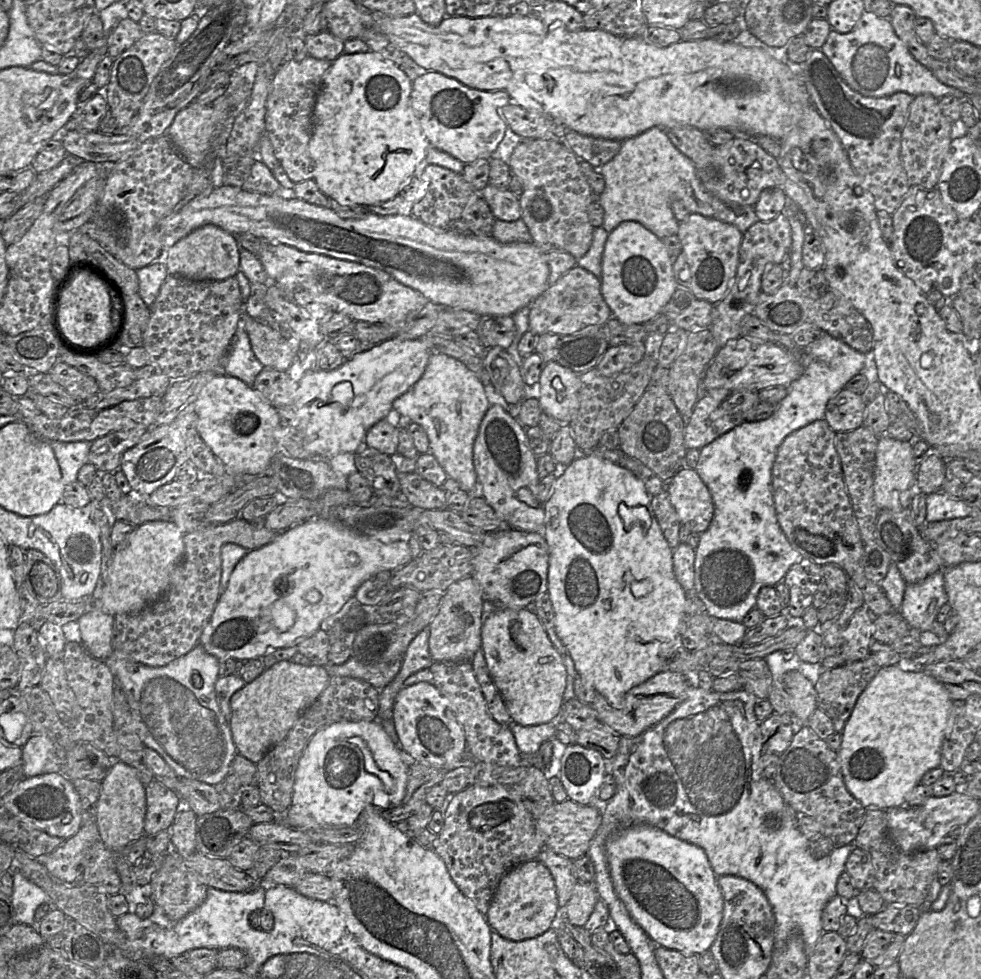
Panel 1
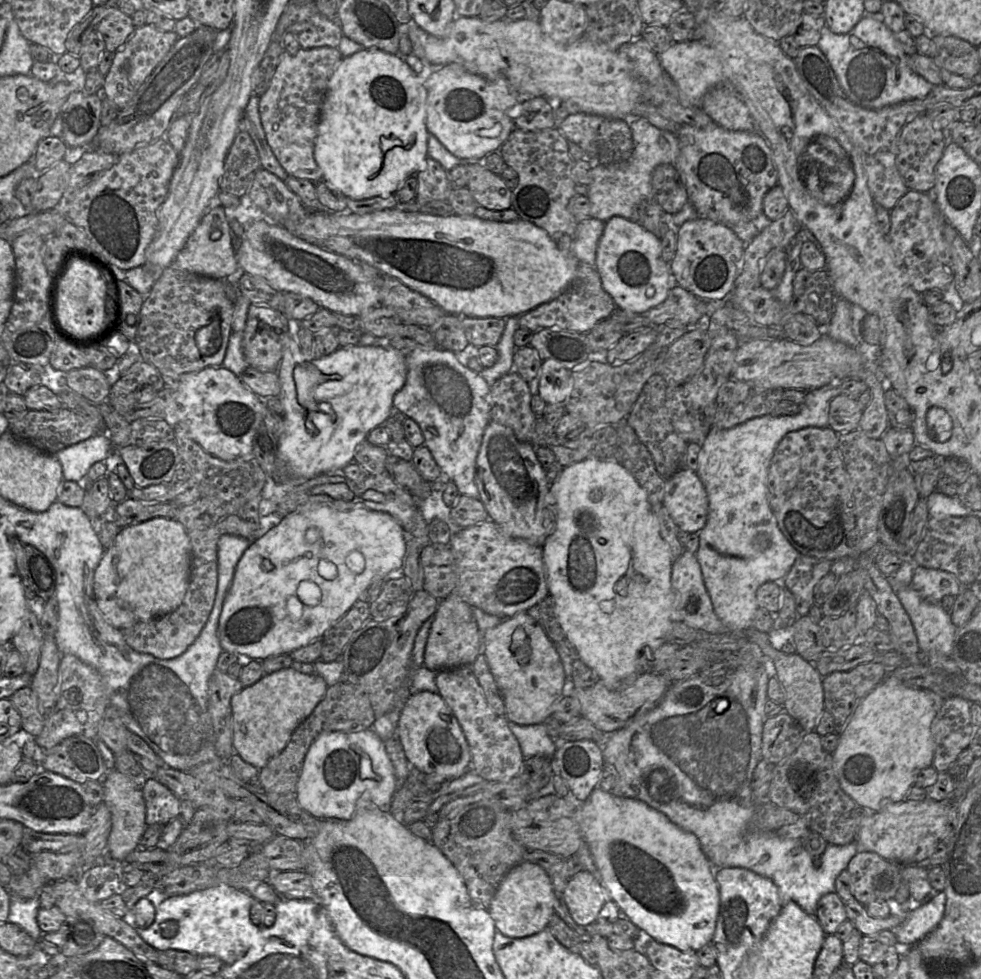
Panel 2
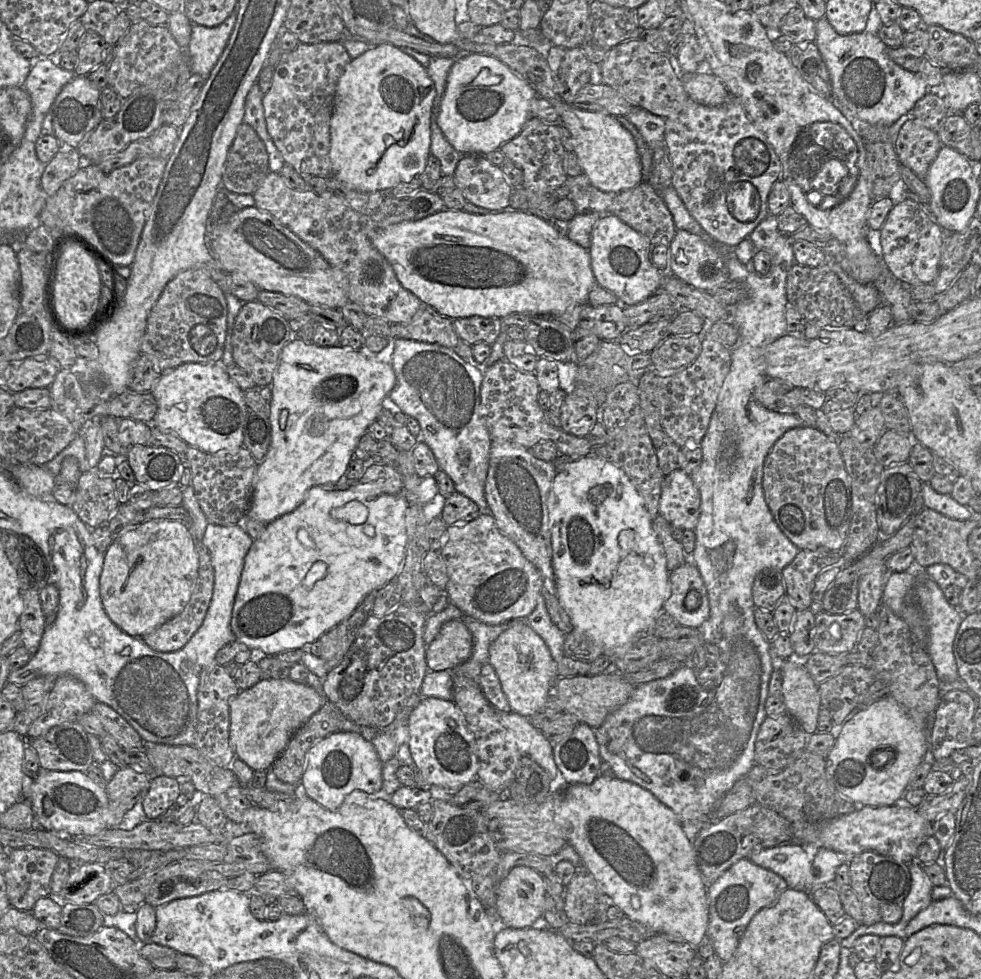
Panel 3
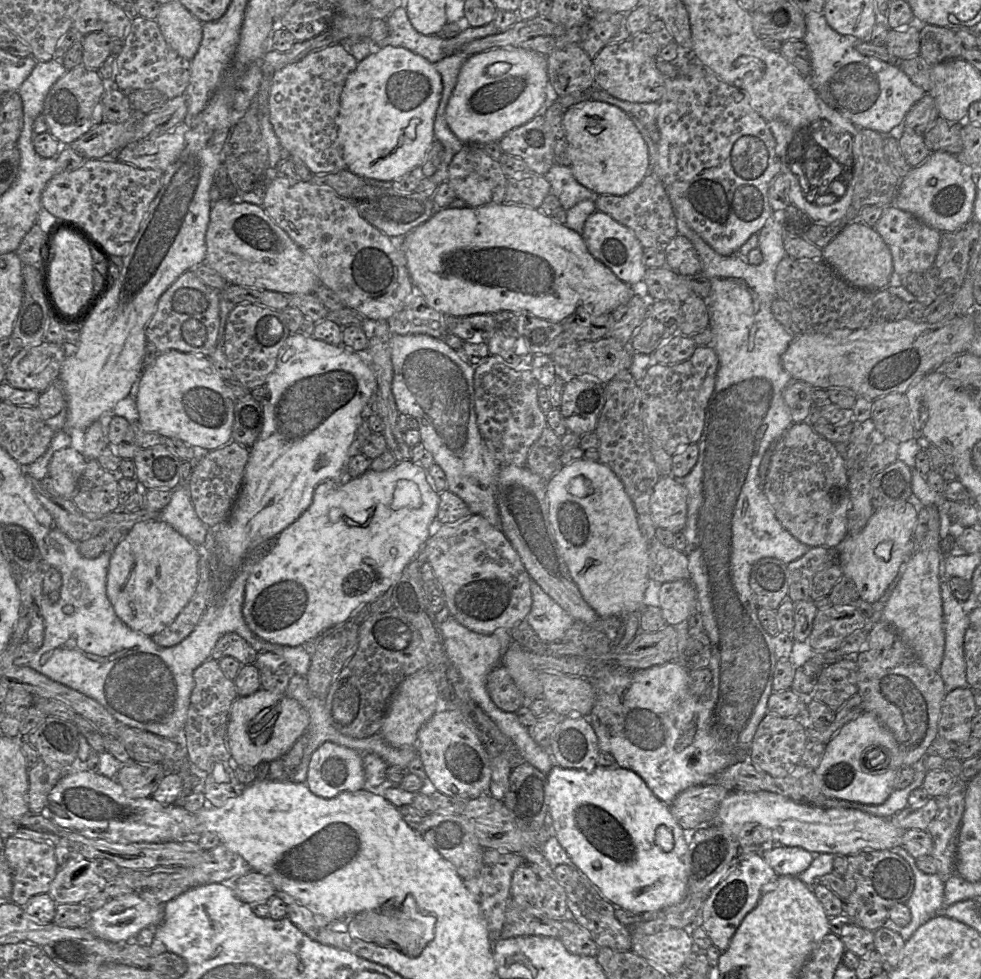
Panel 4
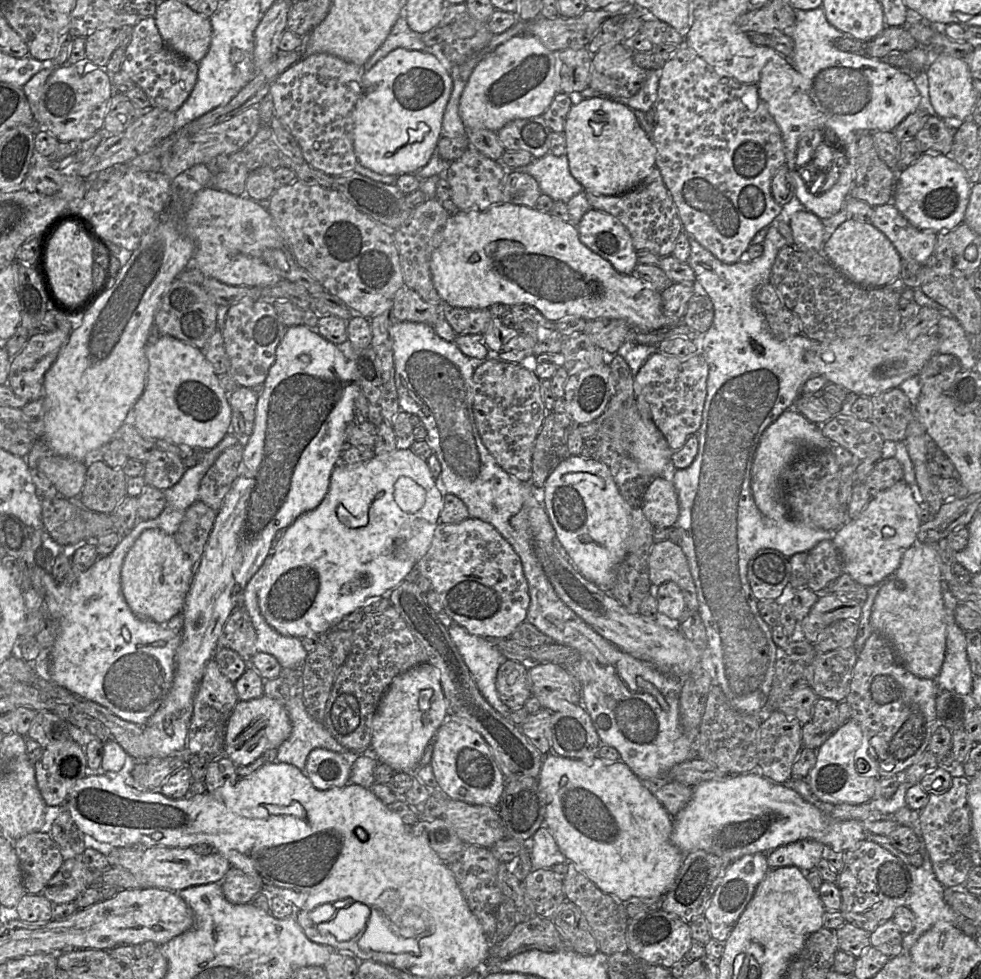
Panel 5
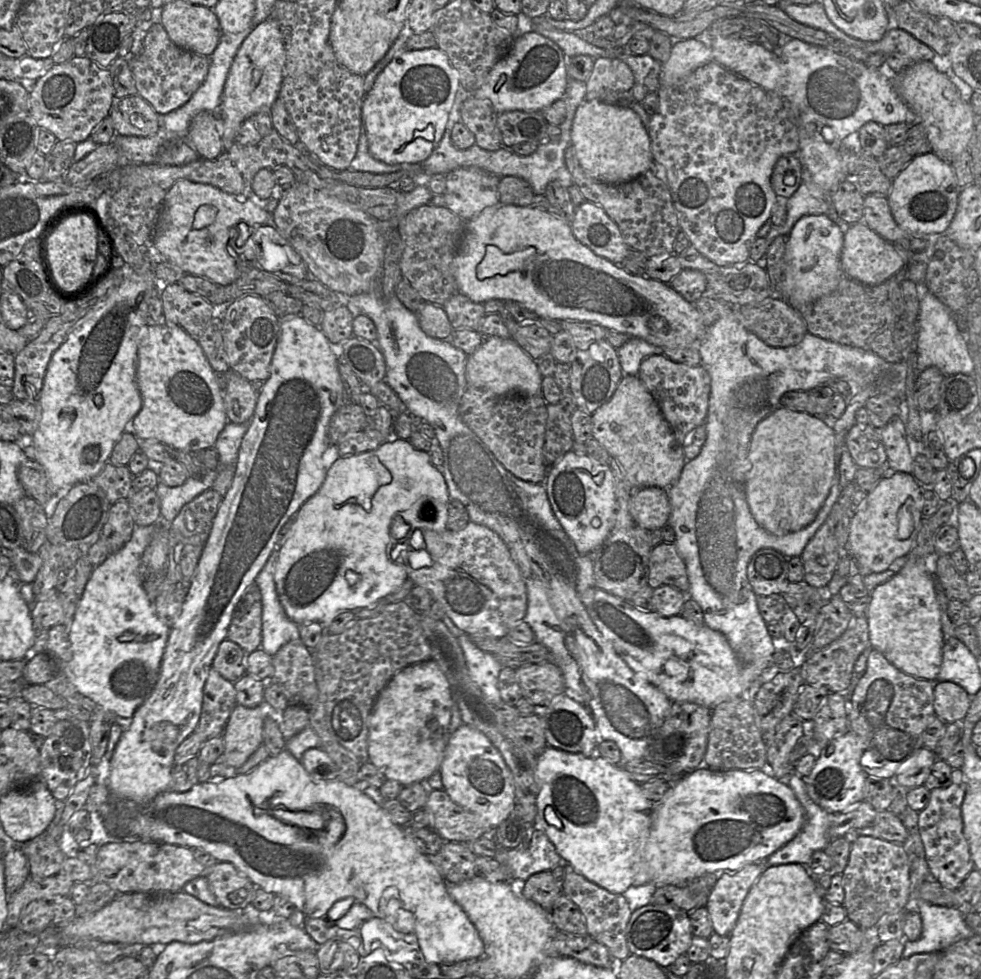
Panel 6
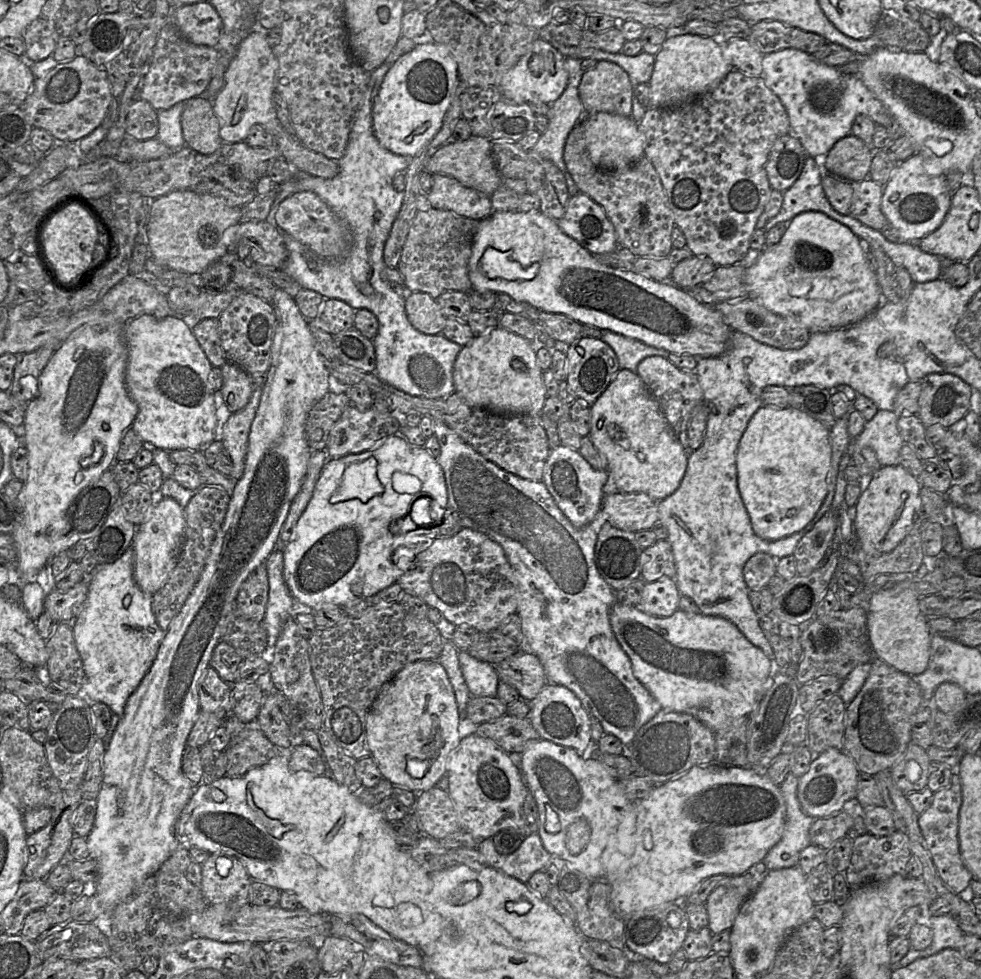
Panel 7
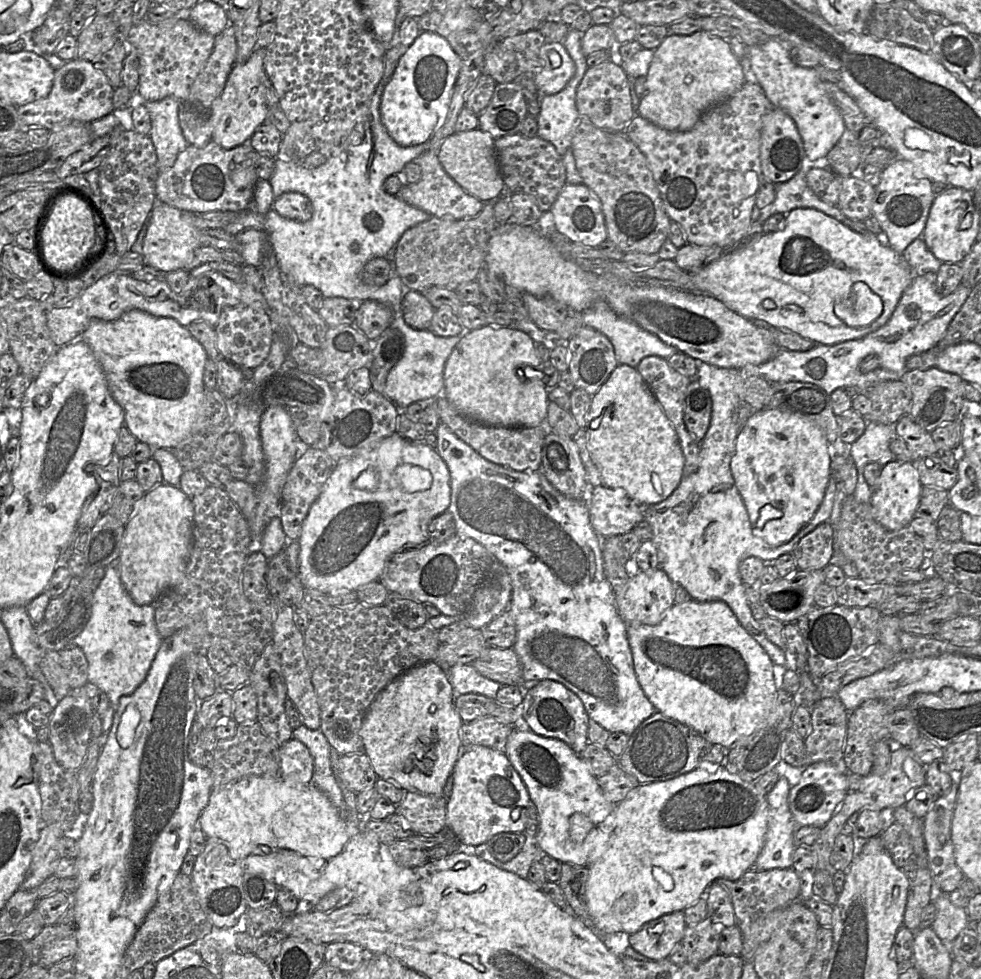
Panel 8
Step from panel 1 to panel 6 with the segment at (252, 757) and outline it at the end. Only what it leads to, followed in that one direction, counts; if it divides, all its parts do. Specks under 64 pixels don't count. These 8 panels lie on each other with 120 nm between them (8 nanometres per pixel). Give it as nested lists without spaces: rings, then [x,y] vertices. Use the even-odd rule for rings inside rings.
[[[236,705],[231,712],[223,730],[224,751],[220,761],[226,765],[239,768],[263,743],[263,724],[270,709],[264,705],[247,708]]]

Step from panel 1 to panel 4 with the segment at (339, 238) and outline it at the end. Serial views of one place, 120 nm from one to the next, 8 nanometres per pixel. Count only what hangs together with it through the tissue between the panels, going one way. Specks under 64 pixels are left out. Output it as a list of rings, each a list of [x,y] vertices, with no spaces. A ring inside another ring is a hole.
[[[503,202],[477,208],[444,208],[436,210],[430,219],[411,230],[402,238],[400,249],[405,256],[407,270],[414,289],[423,296],[431,308],[444,315],[464,317],[477,314],[496,314],[499,311],[508,310],[513,312],[530,312],[541,319],[554,323],[562,323],[575,312],[587,312],[593,316],[611,314],[635,295],[630,285],[621,281],[608,267],[590,254],[581,234],[571,230],[566,225],[556,223],[540,209],[525,205]]]

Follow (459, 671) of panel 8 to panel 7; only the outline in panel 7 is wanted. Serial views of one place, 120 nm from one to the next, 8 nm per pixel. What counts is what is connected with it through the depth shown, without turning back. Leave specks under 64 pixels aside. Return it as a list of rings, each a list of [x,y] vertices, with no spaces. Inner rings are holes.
[[[466,650],[458,652],[465,683],[472,696],[495,697],[499,676],[494,665],[472,657]]]

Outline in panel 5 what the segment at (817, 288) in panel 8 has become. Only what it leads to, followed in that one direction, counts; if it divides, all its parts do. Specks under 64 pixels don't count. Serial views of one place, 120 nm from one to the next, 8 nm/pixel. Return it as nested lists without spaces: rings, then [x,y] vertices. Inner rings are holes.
[[[792,208],[786,215],[794,245],[800,250],[820,252],[827,234],[822,220],[806,209]]]

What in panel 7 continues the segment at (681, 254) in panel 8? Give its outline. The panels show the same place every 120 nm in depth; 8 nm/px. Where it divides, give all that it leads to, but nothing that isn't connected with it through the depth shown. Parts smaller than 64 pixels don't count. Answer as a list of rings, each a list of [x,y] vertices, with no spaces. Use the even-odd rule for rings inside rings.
[[[692,255],[674,265],[671,282],[684,290],[691,290],[707,281],[715,267],[708,257]]]

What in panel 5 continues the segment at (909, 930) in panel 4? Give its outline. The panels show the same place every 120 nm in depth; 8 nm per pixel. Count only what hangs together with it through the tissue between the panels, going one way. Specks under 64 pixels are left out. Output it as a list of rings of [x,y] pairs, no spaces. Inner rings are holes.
[[[868,834],[868,839],[871,841],[878,843],[893,855],[898,857],[903,861],[903,863],[907,866],[907,869],[911,876],[911,887],[910,887],[910,895],[906,902],[906,907],[908,907],[913,915],[914,915],[914,928],[910,933],[904,934],[902,939],[902,953],[909,953],[911,947],[916,943],[918,938],[931,929],[937,922],[945,921],[948,923],[955,924],[959,917],[963,917],[957,914],[944,900],[943,891],[944,887],[939,883],[934,873],[931,860],[928,852],[921,848],[921,851],[918,851],[923,856],[923,864],[920,867],[913,866],[909,861],[909,855],[904,854],[897,850],[890,842],[890,839],[886,835],[881,834]]]

